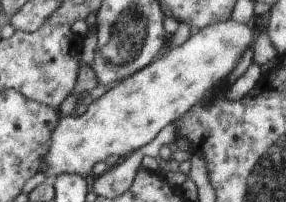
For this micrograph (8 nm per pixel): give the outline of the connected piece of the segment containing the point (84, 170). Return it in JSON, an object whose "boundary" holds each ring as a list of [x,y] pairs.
{"boundary":[[[232,18],[199,29],[179,47],[162,53],[144,69],[120,80],[102,97],[89,101],[83,115],[60,116],[40,170],[49,182],[62,173],[93,178],[92,167],[98,161],[106,162],[112,155],[126,158],[148,145],[166,125],[188,113],[208,89],[220,85],[255,39],[253,25],[236,23]]]}

